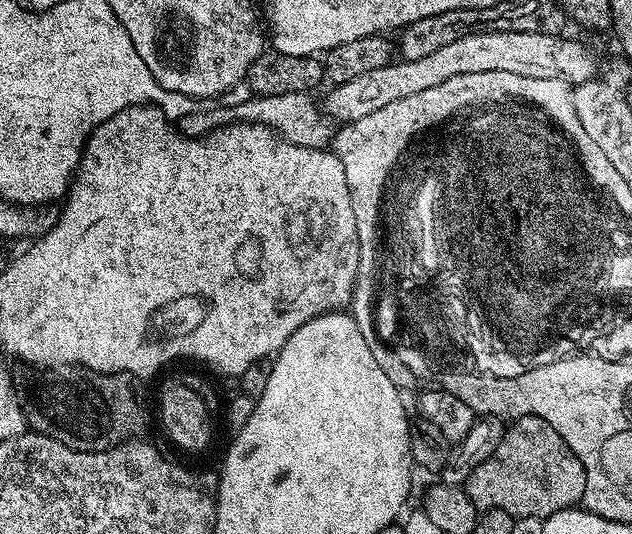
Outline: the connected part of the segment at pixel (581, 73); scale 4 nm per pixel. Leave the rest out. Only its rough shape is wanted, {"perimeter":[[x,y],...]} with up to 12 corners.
{"perimeter":[[478,33],[420,61],[331,86],[324,111],[360,121],[464,73],[571,85],[594,55],[565,34]]}

